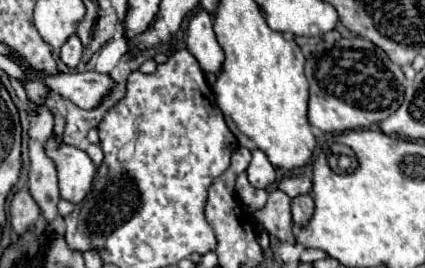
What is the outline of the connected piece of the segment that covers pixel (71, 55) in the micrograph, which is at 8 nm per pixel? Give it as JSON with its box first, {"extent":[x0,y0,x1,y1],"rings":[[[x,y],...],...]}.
{"extent":[60,35,82,69],"rings":[[[72,35],[60,49],[60,59],[70,67],[70,69],[76,69],[80,59],[82,59],[82,43],[76,35]]]}

